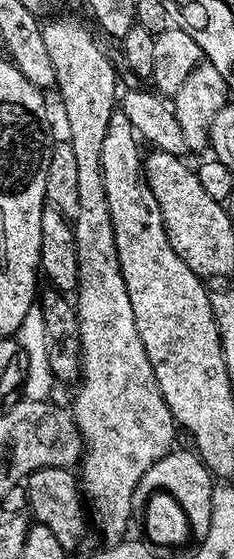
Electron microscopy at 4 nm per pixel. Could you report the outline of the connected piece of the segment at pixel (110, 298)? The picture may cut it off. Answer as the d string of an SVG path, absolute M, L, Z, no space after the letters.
M71 16L50 20L43 24L45 50L49 50L49 58L53 61L55 88L63 99L63 112L67 115L66 135L73 146L73 155L77 158L79 209L73 223L77 242L79 287L73 303L75 313L79 315L83 363L82 373L77 381L79 389L76 390L75 401L69 404L69 408L83 438L85 451L81 461L81 492L85 497L90 519L94 527L96 524L100 534L107 539L104 541L118 542L128 535L127 523L133 516L133 492L137 484L155 462L172 451L177 425L153 374L149 354L145 354L145 346L141 346L141 334L137 334L137 326L133 322L133 305L129 303L129 290L125 290L125 278L121 274L121 262L113 232L113 218L109 218L109 202L105 198L101 150L105 146L105 134L111 130L111 116L117 111L117 74L115 78L115 68L111 65L110 58L103 53L102 46L95 41L94 31L91 33L81 21L74 20Z

